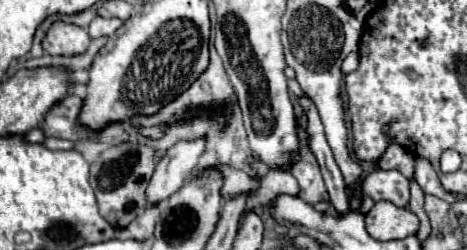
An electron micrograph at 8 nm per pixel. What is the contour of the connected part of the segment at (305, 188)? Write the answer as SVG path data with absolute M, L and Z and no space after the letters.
M302 116L300 122L300 162L294 166L288 166L286 170L298 180L300 184L300 198L316 204L316 202L326 202L328 200L328 192L324 186L324 180L320 178L320 166L314 158L314 154L308 148L308 134L306 134L306 116Z

